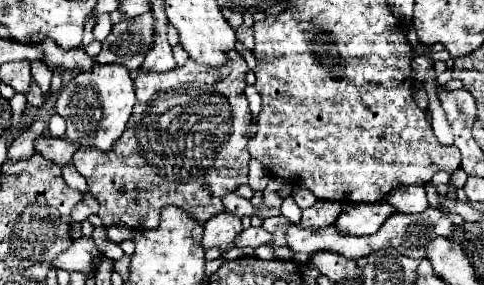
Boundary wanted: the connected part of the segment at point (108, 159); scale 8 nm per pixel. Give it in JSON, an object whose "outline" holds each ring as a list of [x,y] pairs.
{"outline":[[[233,48],[231,54],[227,54],[227,66],[219,66],[219,68],[211,68],[211,66],[203,66],[197,64],[193,60],[189,60],[183,66],[175,66],[173,70],[167,70],[163,74],[151,74],[143,68],[137,70],[133,84],[135,84],[135,92],[137,92],[137,104],[133,108],[131,114],[131,122],[127,122],[127,130],[123,132],[123,138],[119,138],[119,142],[115,142],[113,150],[109,150],[107,154],[103,154],[101,150],[91,150],[87,146],[79,146],[75,152],[75,158],[71,160],[71,164],[77,168],[77,172],[87,180],[87,186],[91,190],[91,194],[99,200],[101,208],[99,208],[99,218],[107,224],[107,226],[125,226],[131,230],[151,230],[159,226],[159,214],[165,206],[179,206],[181,210],[191,212],[193,218],[199,218],[199,222],[207,222],[211,216],[225,212],[225,206],[221,204],[221,198],[233,190],[237,190],[239,186],[247,184],[247,164],[249,164],[249,152],[247,152],[247,140],[243,138],[243,132],[249,128],[251,124],[251,114],[249,114],[249,104],[245,98],[245,74],[247,74],[247,62],[243,60],[243,56]]]}

